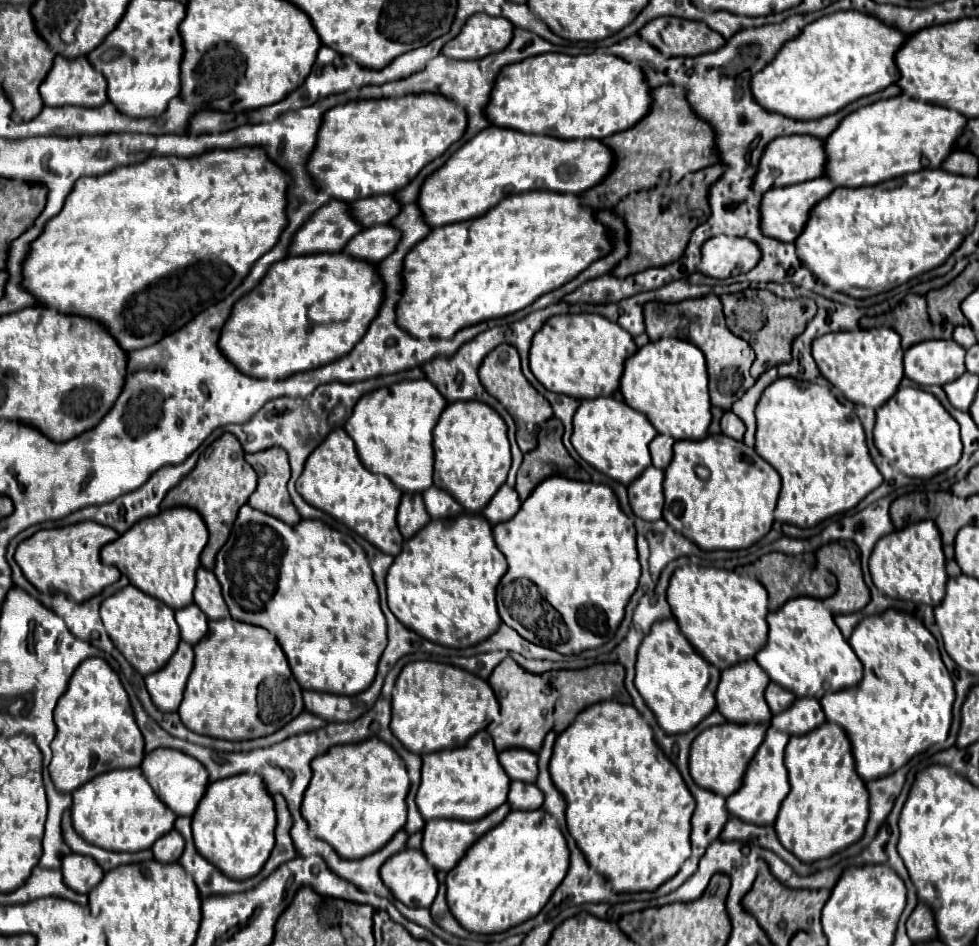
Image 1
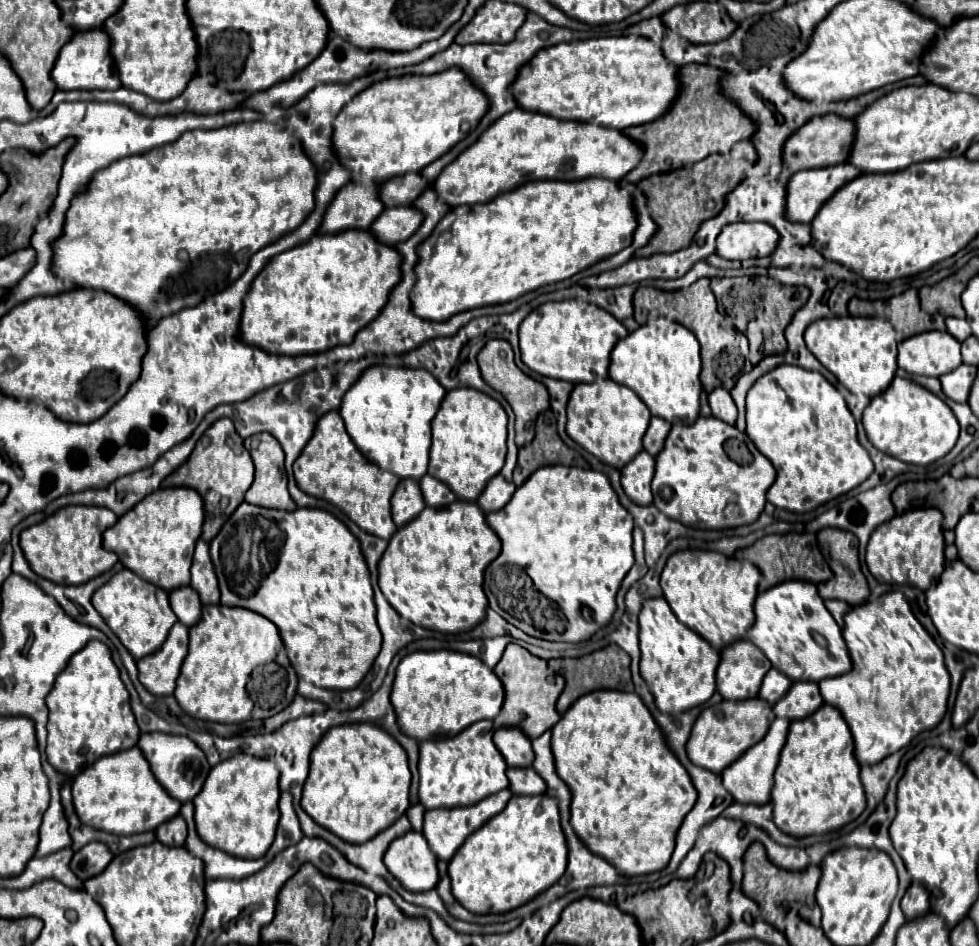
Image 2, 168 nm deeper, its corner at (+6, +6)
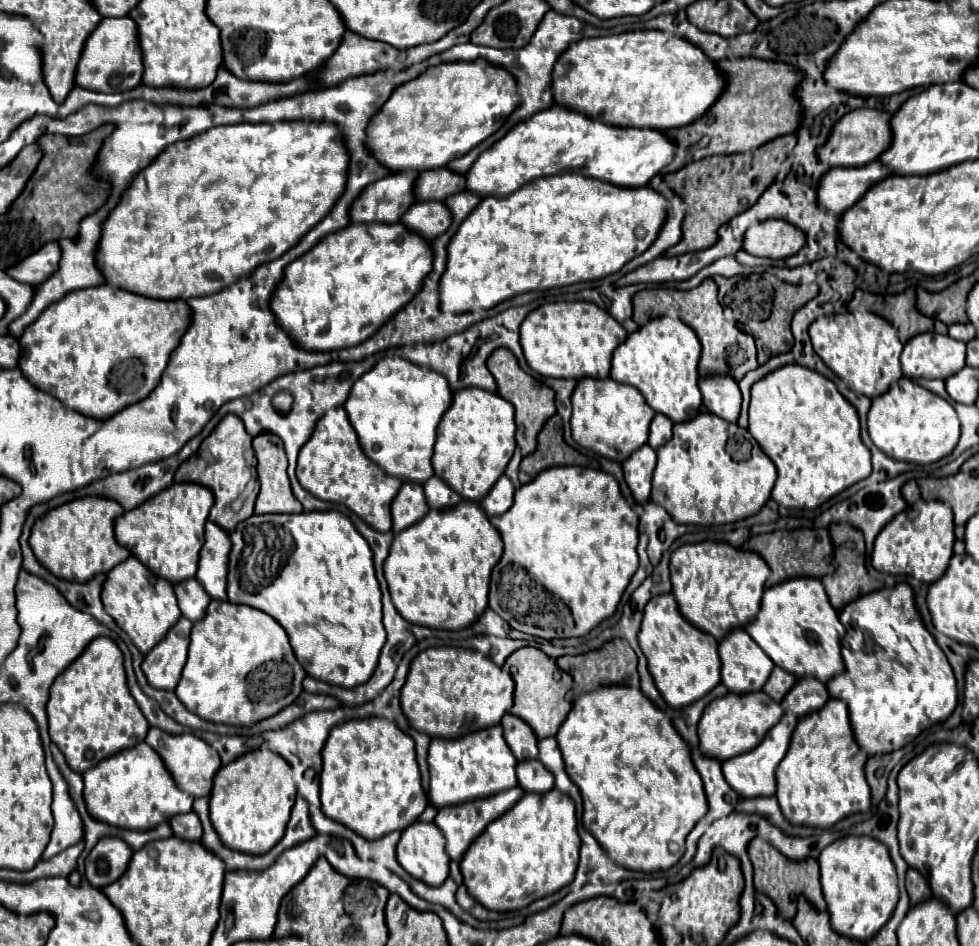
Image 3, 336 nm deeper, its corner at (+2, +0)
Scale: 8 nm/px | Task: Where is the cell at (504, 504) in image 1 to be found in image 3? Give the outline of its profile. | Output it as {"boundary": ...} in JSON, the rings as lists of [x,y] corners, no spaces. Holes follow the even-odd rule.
{"boundary":[[[503,475],[495,487],[485,495],[485,499],[481,501],[481,507],[483,511],[493,517],[493,515],[503,515],[511,505],[513,505],[513,483]]]}

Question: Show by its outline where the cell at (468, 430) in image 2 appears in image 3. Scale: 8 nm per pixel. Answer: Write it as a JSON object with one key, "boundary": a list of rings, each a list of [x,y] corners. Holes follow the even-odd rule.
{"boundary":[[[467,387],[453,395],[453,403],[437,427],[433,471],[467,501],[481,501],[505,473],[515,451],[513,405],[497,393]]]}

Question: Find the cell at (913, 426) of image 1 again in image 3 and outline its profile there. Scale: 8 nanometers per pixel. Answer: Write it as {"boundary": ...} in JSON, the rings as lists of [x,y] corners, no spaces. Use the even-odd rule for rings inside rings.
{"boundary":[[[901,377],[899,383],[891,387],[891,391],[873,399],[867,425],[871,441],[887,457],[917,465],[935,463],[951,455],[961,435],[959,419],[955,415],[953,405],[941,399],[939,395],[919,387],[907,377]]]}

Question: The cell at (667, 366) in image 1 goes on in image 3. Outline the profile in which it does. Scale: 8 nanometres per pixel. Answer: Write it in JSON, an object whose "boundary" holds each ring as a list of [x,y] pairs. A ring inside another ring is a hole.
{"boundary":[[[657,317],[639,327],[617,347],[611,361],[611,379],[633,385],[657,413],[667,415],[673,423],[683,423],[695,419],[701,409],[699,357],[701,343],[691,327],[679,317]]]}

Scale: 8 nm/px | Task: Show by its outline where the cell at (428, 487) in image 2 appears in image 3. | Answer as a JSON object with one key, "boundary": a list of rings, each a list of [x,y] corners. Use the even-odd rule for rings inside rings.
{"boundary":[[[431,477],[425,485],[425,497],[431,509],[443,509],[443,507],[455,507],[455,503],[461,501],[461,497],[451,491],[451,487],[447,487],[447,483],[443,483],[443,479],[439,477]]]}

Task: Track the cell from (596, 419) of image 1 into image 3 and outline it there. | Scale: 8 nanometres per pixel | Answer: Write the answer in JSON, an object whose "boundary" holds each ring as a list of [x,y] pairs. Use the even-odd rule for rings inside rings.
{"boundary":[[[581,379],[573,391],[571,403],[571,433],[581,447],[591,449],[611,461],[623,463],[631,453],[647,443],[649,425],[655,411],[645,403],[643,395],[635,387],[617,383],[613,379]]]}

